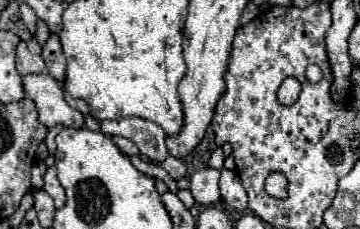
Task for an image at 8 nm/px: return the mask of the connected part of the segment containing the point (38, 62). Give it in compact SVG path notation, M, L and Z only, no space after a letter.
M21 42L17 46L17 72L21 76L27 76L27 74L39 74L39 72L45 72L45 62L39 54L33 54L29 52L27 44Z

